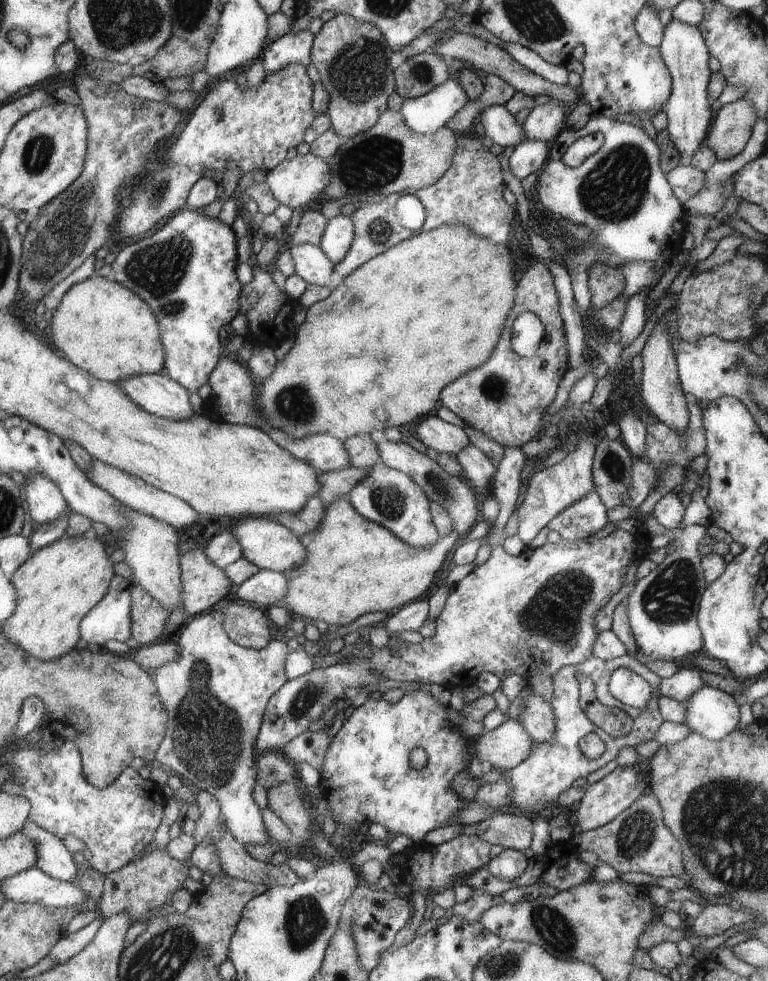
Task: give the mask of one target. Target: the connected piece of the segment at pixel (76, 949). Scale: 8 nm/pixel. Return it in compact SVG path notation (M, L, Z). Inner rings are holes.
M99 916L96 920L90 922L88 926L82 928L82 930L65 935L53 948L51 956L48 956L48 960L51 958L55 965L60 965L82 952L94 940L94 936L100 929L103 920L104 918Z

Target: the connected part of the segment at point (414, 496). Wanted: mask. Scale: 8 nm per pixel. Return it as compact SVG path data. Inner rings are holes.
M380 463L372 467L370 474L366 474L366 478L352 488L348 500L366 520L389 529L414 548L432 548L441 540L440 530L433 524L432 505L428 494L412 477L389 468L388 465Z

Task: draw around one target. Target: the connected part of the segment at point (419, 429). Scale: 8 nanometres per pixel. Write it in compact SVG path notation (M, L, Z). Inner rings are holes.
M438 416L424 417L416 426L416 436L426 448L432 448L437 453L456 455L471 444L460 426L444 422Z

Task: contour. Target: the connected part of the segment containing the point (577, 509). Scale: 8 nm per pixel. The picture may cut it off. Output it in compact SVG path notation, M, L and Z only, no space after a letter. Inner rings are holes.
M594 490L564 508L547 527L568 541L586 541L608 524L607 508Z

